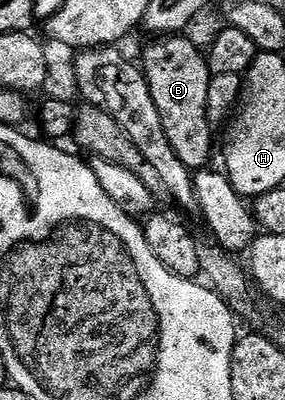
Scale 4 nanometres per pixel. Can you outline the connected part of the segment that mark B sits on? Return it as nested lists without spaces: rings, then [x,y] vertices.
[[[169,35],[157,39],[154,45],[145,49],[145,65],[143,72],[149,82],[151,99],[155,99],[155,107],[159,107],[159,115],[163,119],[163,131],[167,131],[167,140],[175,147],[175,155],[183,159],[183,163],[191,171],[200,171],[210,164],[209,156],[213,153],[213,129],[207,115],[207,87],[209,86],[209,63],[204,52],[201,53],[188,41],[185,35]]]

